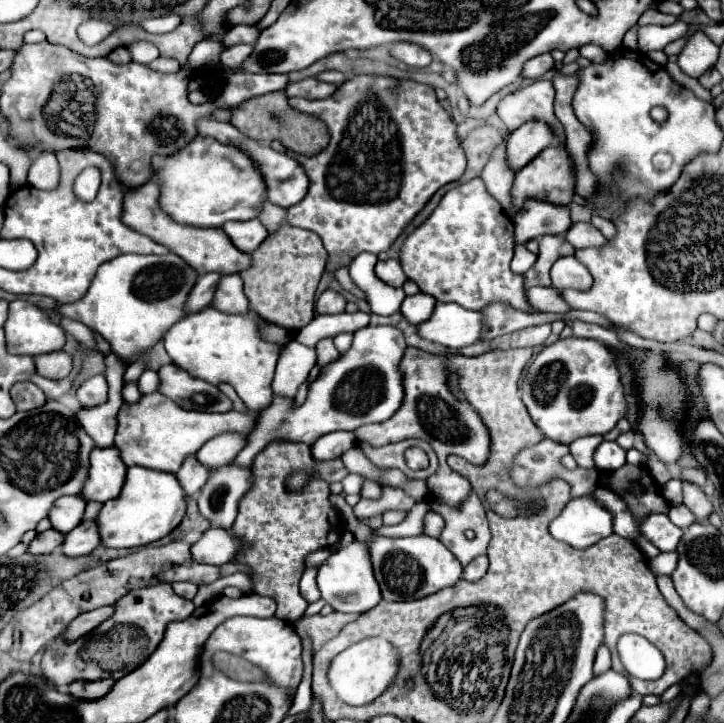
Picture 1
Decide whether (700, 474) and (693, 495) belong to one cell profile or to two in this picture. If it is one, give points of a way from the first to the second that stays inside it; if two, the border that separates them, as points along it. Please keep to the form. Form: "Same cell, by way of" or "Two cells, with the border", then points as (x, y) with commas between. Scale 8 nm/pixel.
Two cells, with the border (682, 479), (695, 483), (696, 485), (699, 485), (701, 487), (704, 487)

